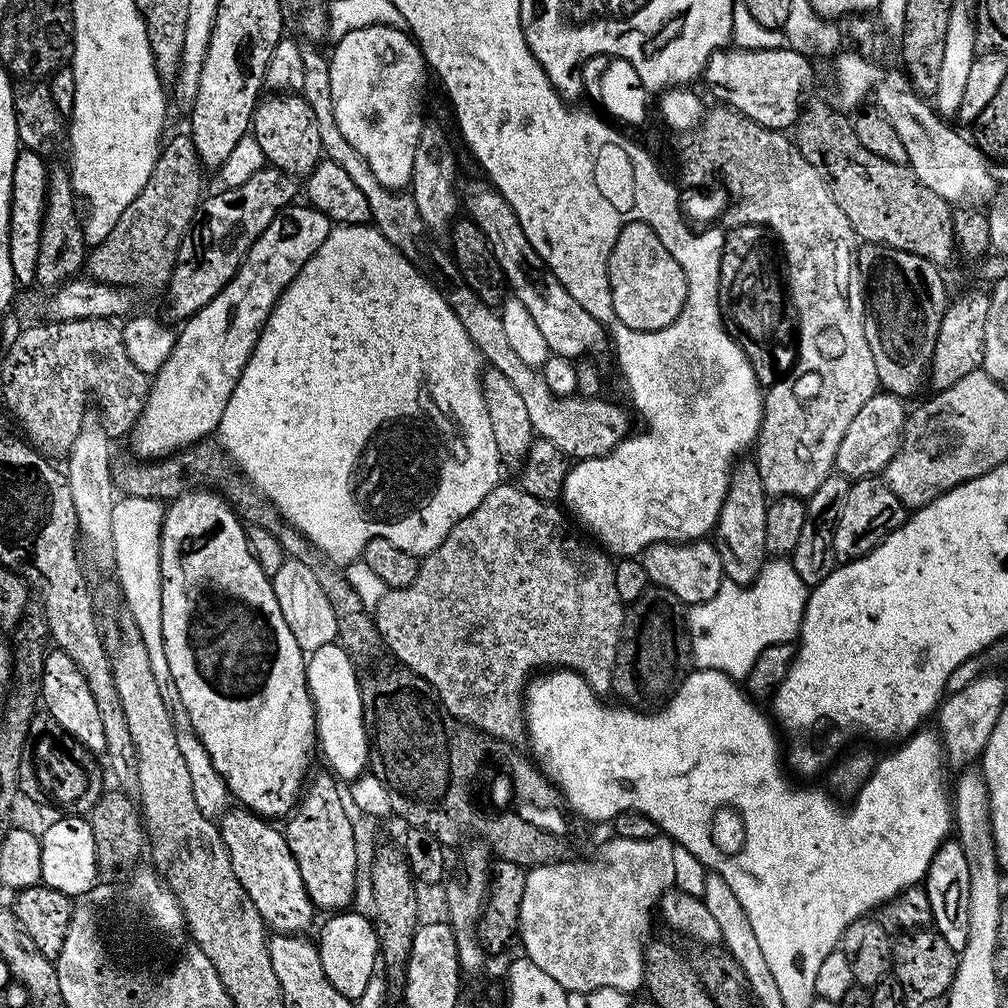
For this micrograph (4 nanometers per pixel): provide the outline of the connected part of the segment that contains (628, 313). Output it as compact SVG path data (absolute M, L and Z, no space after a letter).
M635 220L619 231L607 264L614 312L636 332L657 332L673 324L685 305L688 283L685 271L663 246L648 223Z

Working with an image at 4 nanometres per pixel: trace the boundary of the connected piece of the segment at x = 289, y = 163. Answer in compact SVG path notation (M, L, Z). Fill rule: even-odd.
M300 94L265 95L252 115L250 134L258 146L262 146L264 159L271 167L280 168L297 178L307 178L324 156L314 110L310 110Z

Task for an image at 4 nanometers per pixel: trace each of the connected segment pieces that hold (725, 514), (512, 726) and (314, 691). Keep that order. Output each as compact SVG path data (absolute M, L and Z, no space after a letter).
M750 458L739 461L732 470L726 498L713 533L713 541L722 559L725 579L748 587L768 561L766 550L766 514L768 495L762 486L762 478L755 461Z
M501 482L494 490L490 490L490 494L486 494L486 498L478 502L473 512L466 514L466 518L462 518L452 527L448 537L433 552L421 559L418 578L414 578L414 582L410 582L410 586L405 588L387 589L385 596L374 609L375 624L383 647L392 651L403 667L430 682L430 686L436 689L436 696L444 709L463 724L483 732L485 736L505 742L516 742L512 740L518 739L519 736L521 739L525 735L524 694L528 681L537 670L571 670L583 676L596 693L612 692L612 675L616 665L616 651L620 645L620 631L624 625L625 609L625 605L621 604L618 598L618 590L614 590L614 564L609 553L597 547L591 539L583 540L572 529L573 521L567 515L564 517L556 509L555 503L534 498L526 494L523 488L512 484Z
M333 642L310 653L306 660L308 666L308 689L312 704L316 708L316 735L319 747L324 748L324 756L333 764L335 775L341 781L352 782L363 776L370 764L370 741L364 729L364 707L360 697L360 680L356 676L357 665L344 647Z

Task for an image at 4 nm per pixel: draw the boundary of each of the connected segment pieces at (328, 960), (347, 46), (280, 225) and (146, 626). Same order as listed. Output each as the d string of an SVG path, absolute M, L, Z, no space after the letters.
M353 910L335 913L327 920L321 930L316 945L319 950L319 960L322 970L330 984L344 997L350 997L353 1002L359 1000L370 978L376 974L379 962L379 937L375 923Z
M375 24L362 30L354 30L335 41L336 49L330 52L330 98L334 98L334 118L342 129L342 138L358 150L358 154L374 170L374 178L382 186L404 190L411 185L414 170L414 152L426 116L420 113L424 104L424 72L426 65L420 53L420 45L407 31Z
M293 202L287 208L281 208L277 212L274 222L262 230L262 234L250 246L242 266L226 282L226 286L202 310L198 310L179 325L176 332L176 341L170 350L170 358L155 376L151 377L148 385L148 397L142 406L142 412L136 425L132 427L130 441L137 457L143 461L159 460L163 456L169 456L189 445L196 444L200 440L211 437L217 431L222 422L222 410L226 410L226 402L230 402L230 394L234 394L234 386L238 386L238 378L242 378L242 370L278 302L278 298L294 282L294 278L314 258L318 246L326 242L326 238L332 233L334 225L318 209L304 202Z
M124 496L117 499L114 506L114 526L112 527L112 555L114 557L114 565L116 564L116 580L120 583L120 592L124 595L122 600L123 607L128 609L129 614L134 618L134 622L138 626L138 634L142 634L142 646L146 646L146 655L150 658L150 670L154 670L154 679L158 682L158 691L162 693L162 702L166 702L166 710L171 712L180 712L182 709L182 698L178 698L178 686L174 686L174 678L170 674L170 662L166 662L166 646L162 642L162 586L160 585L160 531L162 530L162 522L164 521L165 505L159 500L151 500L150 498L136 498Z

